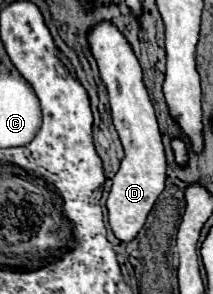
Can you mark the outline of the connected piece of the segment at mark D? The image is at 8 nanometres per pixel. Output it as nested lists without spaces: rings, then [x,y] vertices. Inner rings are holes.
[[[99,22],[87,32],[87,40],[91,46],[91,54],[97,60],[101,80],[105,82],[109,104],[111,104],[111,118],[119,132],[119,138],[125,148],[125,158],[121,162],[119,172],[113,178],[113,188],[107,198],[107,216],[109,226],[117,240],[131,242],[139,230],[143,228],[151,208],[155,206],[159,194],[165,188],[167,178],[167,162],[163,152],[163,142],[155,118],[153,104],[149,100],[147,88],[143,84],[143,74],[137,56],[133,54],[131,44],[127,38],[119,32],[119,28],[113,22]]]

